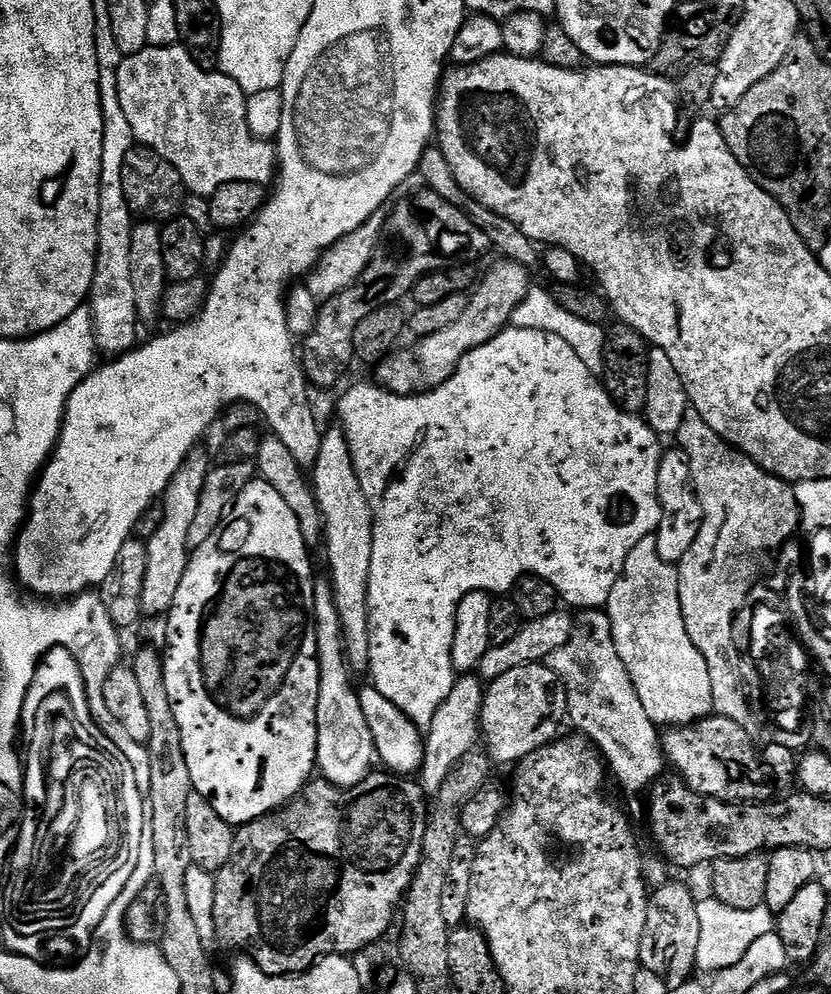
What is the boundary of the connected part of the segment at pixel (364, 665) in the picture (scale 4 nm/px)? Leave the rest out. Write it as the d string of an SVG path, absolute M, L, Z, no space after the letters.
M333 426L320 438L316 463L310 470L312 491L324 515L324 540L328 544L328 568L332 571L332 597L344 631L344 655L353 673L367 673L370 662L370 626L368 625L368 583L370 554L374 554L372 511L358 482L350 446L343 428Z

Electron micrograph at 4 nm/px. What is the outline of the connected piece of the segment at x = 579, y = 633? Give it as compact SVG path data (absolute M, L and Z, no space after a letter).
M589 608L572 621L572 637L566 646L558 646L546 661L558 674L568 695L567 719L577 733L588 737L600 749L607 767L628 788L655 785L666 769L662 736L658 726L642 710L642 698L634 690L634 682L618 658L607 611Z

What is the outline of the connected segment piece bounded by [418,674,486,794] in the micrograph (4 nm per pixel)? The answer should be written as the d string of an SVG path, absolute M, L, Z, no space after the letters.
M464 674L457 679L446 702L438 706L430 726L426 729L424 761L418 773L418 783L425 793L439 793L442 782L446 782L446 774L454 770L458 758L462 758L462 754L466 754L471 748L477 747L485 691L485 685L475 675Z

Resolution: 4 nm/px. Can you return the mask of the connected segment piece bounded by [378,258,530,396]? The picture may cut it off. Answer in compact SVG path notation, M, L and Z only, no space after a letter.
M504 258L500 262L485 276L483 273L482 279L468 296L468 305L459 322L454 322L454 326L449 326L446 330L438 330L438 334L417 339L412 356L408 352L397 351L379 365L378 380L383 387L400 396L410 396L436 388L452 377L458 362L462 362L467 352L490 342L490 338L511 325L514 310L520 305L521 298L528 293L530 272L510 259Z

